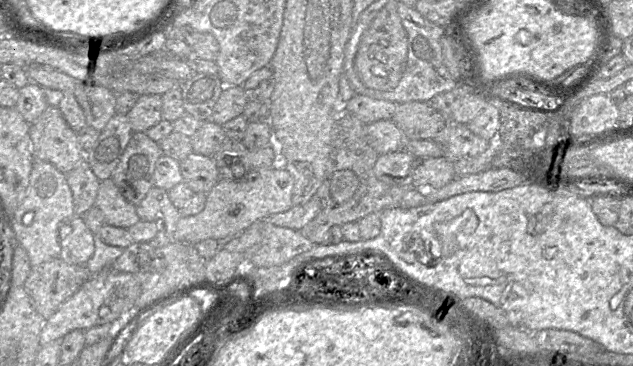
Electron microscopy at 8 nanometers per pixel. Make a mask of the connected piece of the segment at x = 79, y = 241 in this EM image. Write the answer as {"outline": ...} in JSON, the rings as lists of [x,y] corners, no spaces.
{"outline":[[[81,215],[69,221],[72,233],[60,240],[60,258],[68,264],[85,265],[94,253],[94,234],[87,227]]]}

